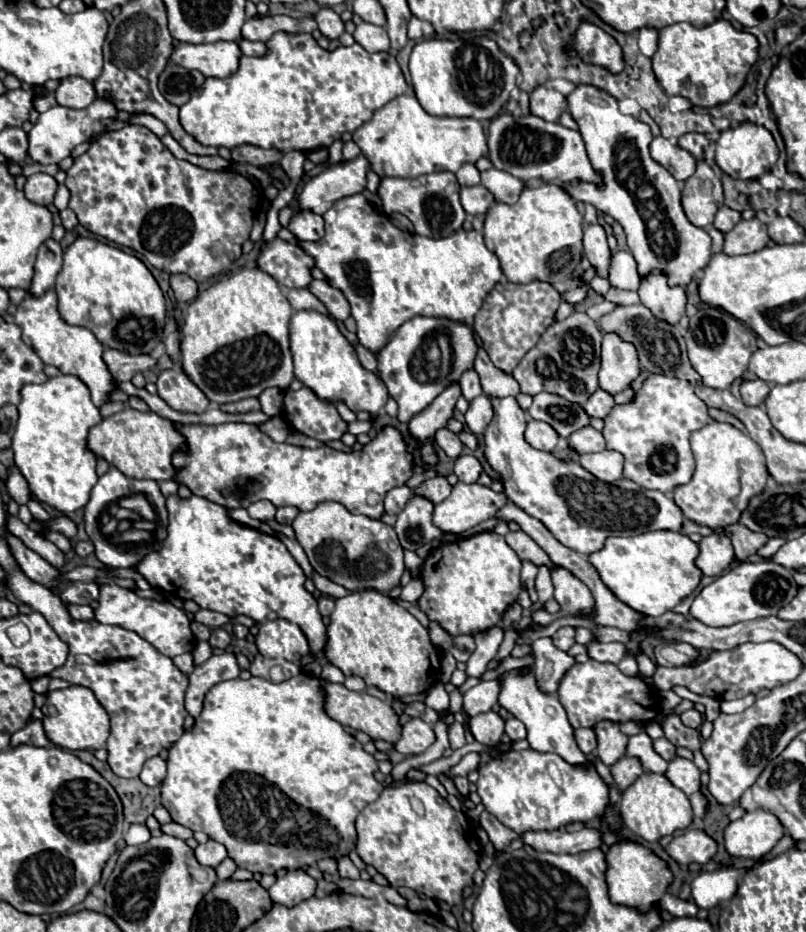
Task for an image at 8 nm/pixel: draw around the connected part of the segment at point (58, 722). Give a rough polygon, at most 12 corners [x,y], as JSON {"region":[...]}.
{"region":[[88,687],[50,691],[42,719],[62,749],[106,745],[110,719]]}

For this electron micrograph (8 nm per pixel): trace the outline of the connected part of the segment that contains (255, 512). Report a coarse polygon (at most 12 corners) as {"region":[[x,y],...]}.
{"region":[[268,501],[248,507],[248,515],[258,521],[272,521],[276,507]]}

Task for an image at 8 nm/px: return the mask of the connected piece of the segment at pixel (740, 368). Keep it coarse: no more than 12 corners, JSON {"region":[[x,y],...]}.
{"region":[[718,307],[698,309],[684,339],[712,389],[730,389],[758,349]]}

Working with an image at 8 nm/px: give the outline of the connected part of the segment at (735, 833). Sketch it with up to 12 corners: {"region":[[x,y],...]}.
{"region":[[756,809],[724,831],[732,857],[760,859],[784,837],[776,815]]}

